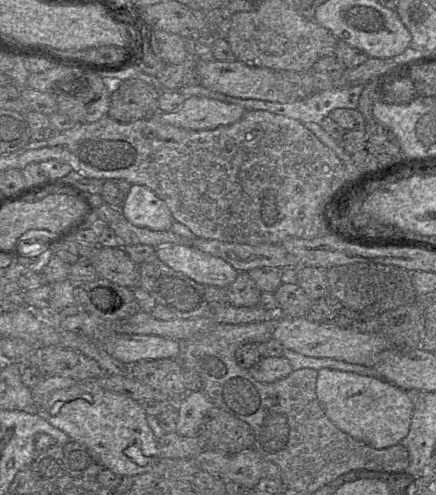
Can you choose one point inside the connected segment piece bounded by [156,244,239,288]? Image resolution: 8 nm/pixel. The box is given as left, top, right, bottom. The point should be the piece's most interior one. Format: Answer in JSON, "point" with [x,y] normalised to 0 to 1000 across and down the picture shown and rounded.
{"point":[470,543]}

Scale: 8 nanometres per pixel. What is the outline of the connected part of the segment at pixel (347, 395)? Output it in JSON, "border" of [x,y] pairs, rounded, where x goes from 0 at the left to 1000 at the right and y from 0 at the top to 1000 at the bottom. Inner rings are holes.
{"border":[[[741,743],[729,749],[725,798],[748,840],[773,865],[856,905],[908,899],[938,873],[950,828],[940,798],[872,762]]]}

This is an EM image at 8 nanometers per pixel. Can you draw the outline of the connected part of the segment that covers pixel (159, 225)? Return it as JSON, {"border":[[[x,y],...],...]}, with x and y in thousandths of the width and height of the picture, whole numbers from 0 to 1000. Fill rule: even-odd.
{"border":[[[303,372],[278,430],[300,453],[356,467],[392,465],[401,448],[383,412],[346,382]]]}

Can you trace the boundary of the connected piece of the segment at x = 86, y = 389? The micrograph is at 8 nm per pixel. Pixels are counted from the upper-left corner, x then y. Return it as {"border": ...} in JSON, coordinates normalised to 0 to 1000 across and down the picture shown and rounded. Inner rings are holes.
{"border":[[[177,774],[131,788],[99,824],[99,840],[165,891],[206,905],[241,947],[275,964],[335,956],[372,925],[362,887],[339,857],[323,816],[284,796],[241,788],[220,774]]]}

